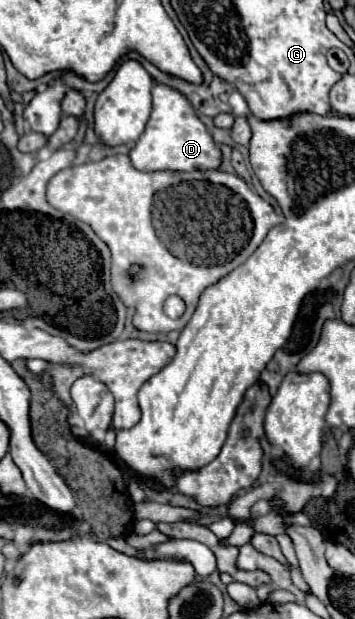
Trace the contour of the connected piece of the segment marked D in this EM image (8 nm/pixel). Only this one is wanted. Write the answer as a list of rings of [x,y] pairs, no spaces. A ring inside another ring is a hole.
[[[153,86],[153,108],[147,120],[145,132],[131,148],[129,158],[131,164],[141,172],[157,172],[157,170],[177,170],[177,172],[191,172],[191,170],[211,170],[219,168],[221,152],[213,144],[213,138],[205,124],[197,118],[189,100],[171,90],[167,86]]]

